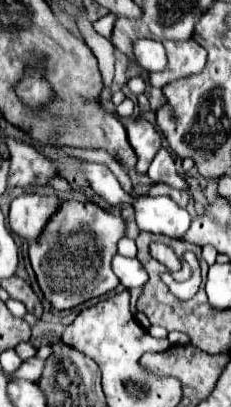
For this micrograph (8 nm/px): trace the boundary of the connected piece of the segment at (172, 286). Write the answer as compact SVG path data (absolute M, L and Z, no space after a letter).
M185 253L183 257L185 257L185 261L187 261L189 267L191 267L191 277L189 277L189 281L177 283L177 281L171 277L169 271L165 271L165 273L161 275L161 281L167 285L167 289L169 289L177 299L191 299L191 297L197 293L199 285L201 285L201 267L199 267L199 261L197 261L197 257L195 257L193 253Z

